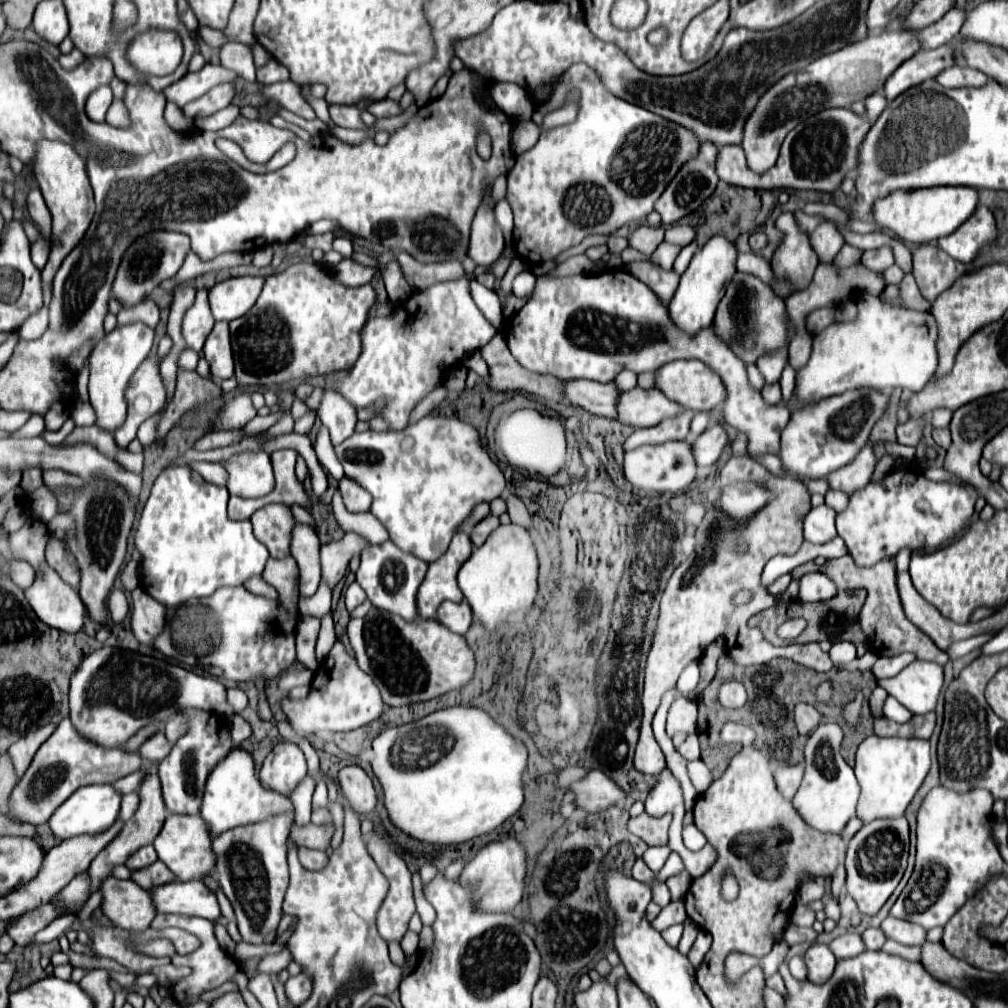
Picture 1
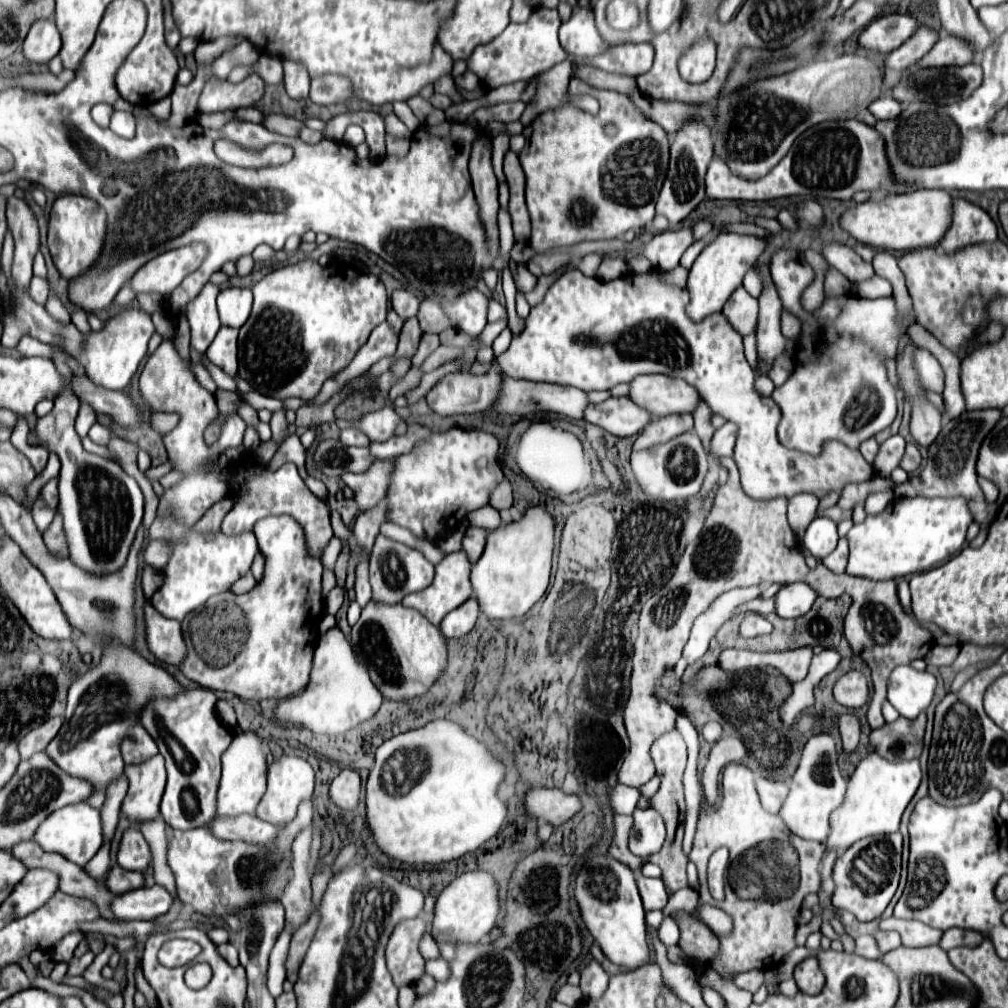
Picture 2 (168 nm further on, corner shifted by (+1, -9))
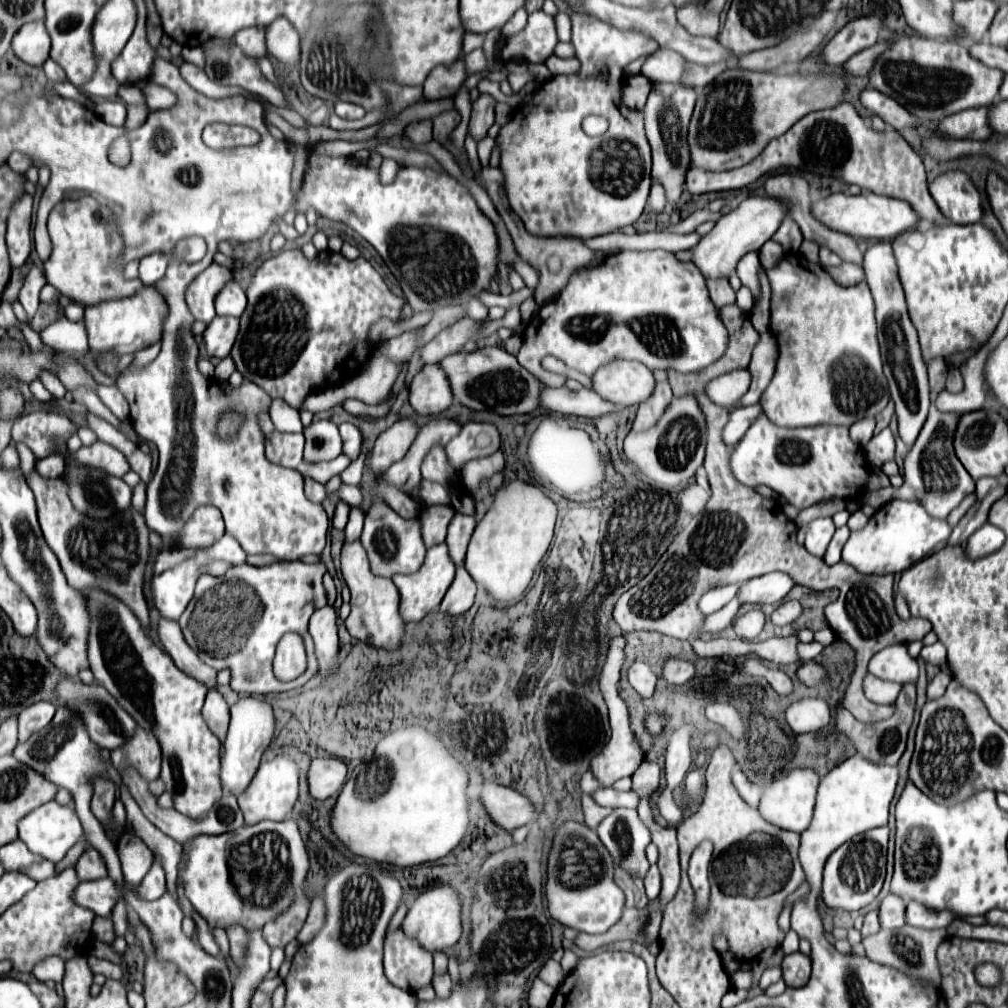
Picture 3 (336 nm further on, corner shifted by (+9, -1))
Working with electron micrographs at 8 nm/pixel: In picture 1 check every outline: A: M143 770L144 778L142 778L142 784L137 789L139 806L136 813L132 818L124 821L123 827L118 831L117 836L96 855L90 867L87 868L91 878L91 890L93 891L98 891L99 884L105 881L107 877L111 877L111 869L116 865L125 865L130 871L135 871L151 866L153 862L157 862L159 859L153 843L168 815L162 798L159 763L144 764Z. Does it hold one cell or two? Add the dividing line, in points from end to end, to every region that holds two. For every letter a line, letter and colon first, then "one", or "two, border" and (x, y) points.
A: two, border (152, 844), (142, 845), (126, 859), (125, 864)

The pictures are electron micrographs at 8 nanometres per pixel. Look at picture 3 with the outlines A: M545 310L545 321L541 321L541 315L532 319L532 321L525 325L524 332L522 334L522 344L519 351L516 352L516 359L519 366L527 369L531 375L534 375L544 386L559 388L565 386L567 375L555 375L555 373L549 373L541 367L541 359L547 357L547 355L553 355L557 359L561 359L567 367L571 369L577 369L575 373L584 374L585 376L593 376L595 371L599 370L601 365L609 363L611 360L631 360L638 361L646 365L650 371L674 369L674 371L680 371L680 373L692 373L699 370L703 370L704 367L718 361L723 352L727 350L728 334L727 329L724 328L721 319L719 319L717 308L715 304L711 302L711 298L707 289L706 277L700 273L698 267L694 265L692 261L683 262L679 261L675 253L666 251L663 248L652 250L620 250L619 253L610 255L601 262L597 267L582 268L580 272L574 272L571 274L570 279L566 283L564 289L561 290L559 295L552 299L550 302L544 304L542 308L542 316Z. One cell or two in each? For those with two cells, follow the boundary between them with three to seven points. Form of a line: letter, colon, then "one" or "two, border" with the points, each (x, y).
A: one

